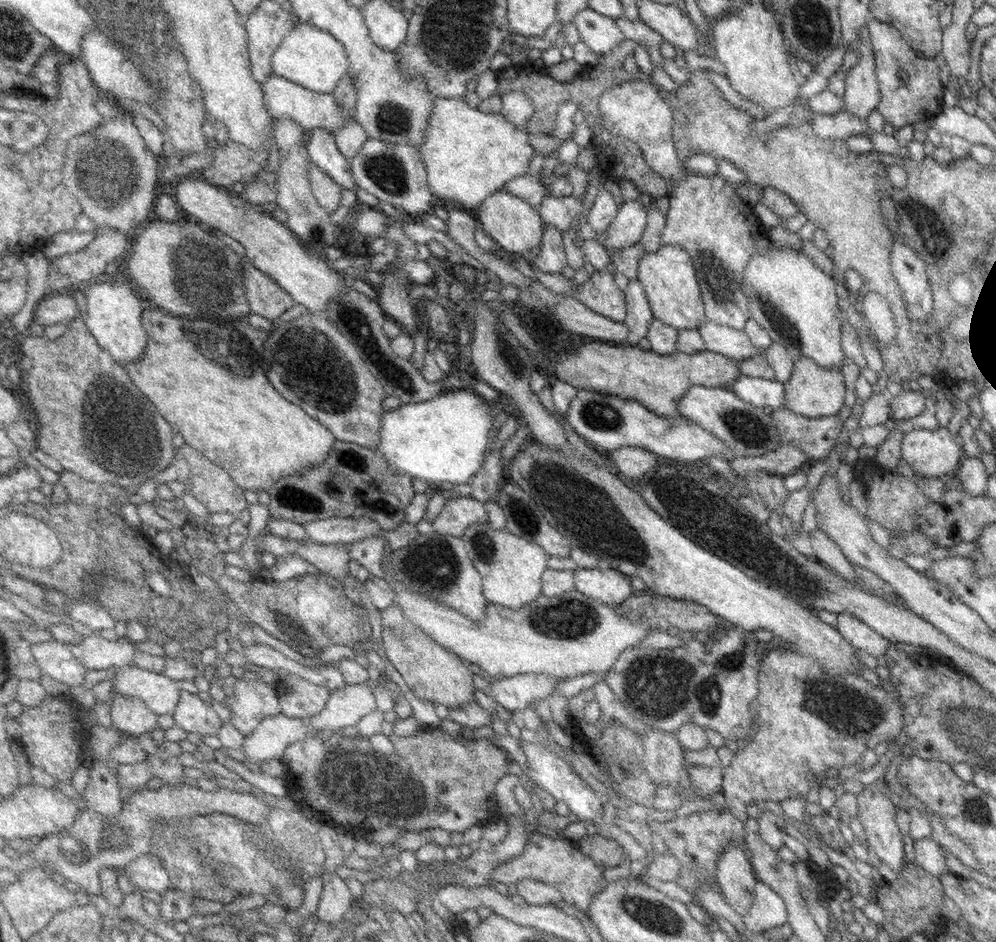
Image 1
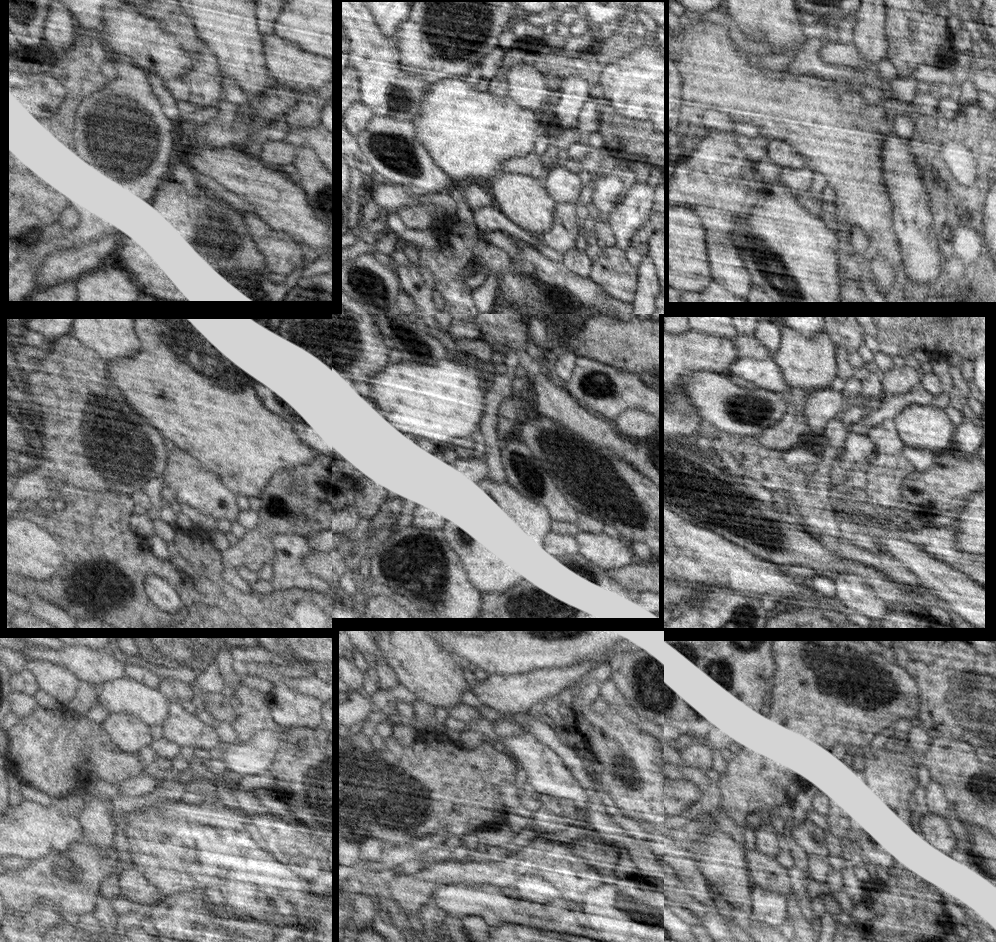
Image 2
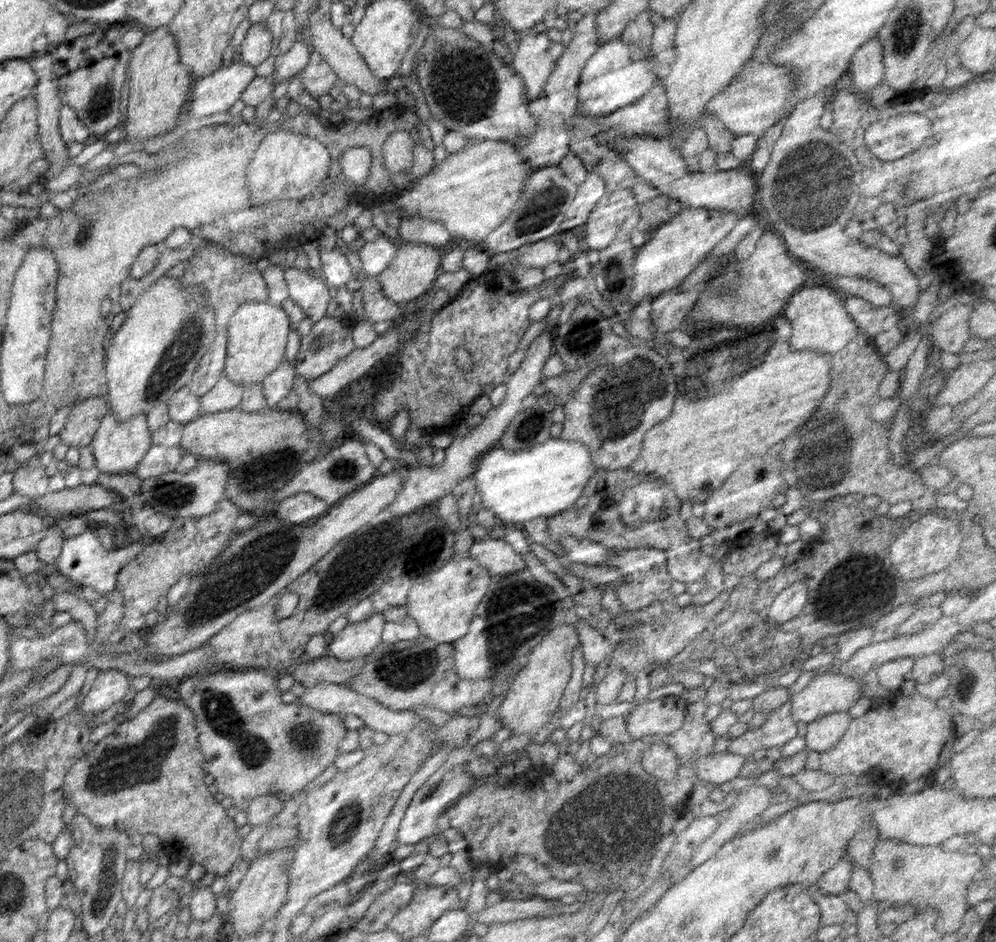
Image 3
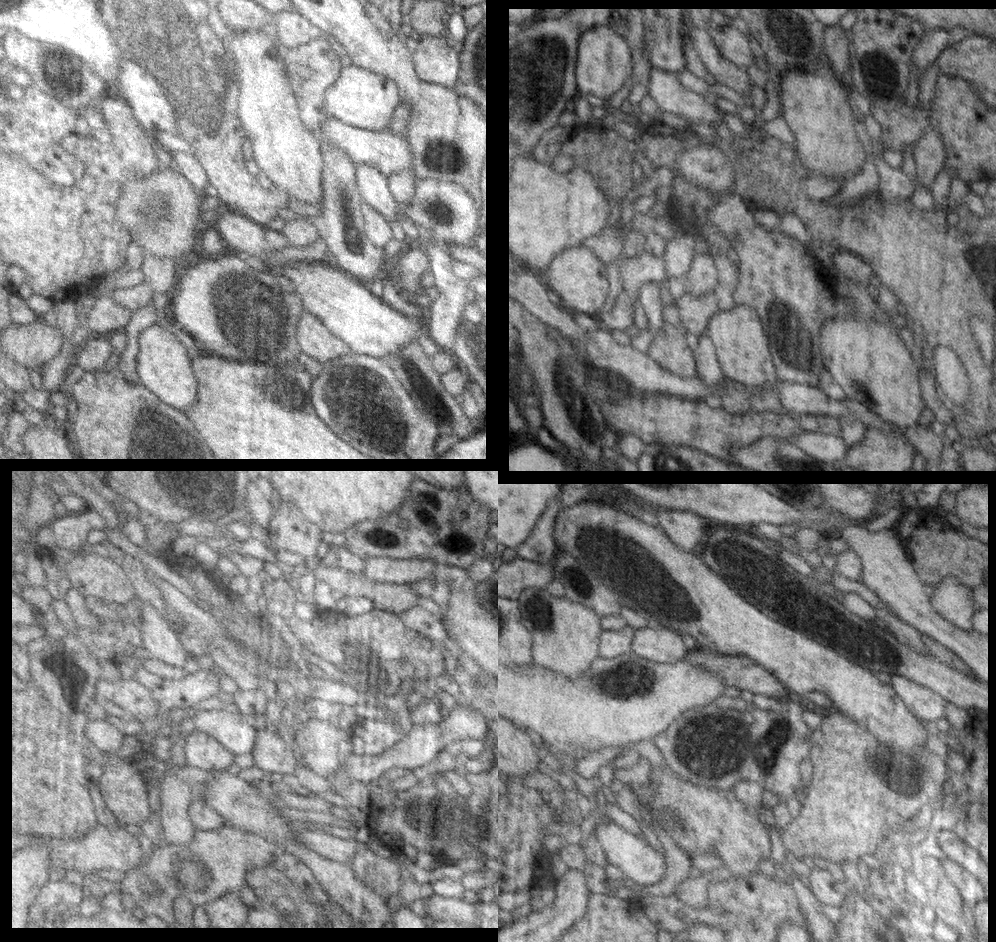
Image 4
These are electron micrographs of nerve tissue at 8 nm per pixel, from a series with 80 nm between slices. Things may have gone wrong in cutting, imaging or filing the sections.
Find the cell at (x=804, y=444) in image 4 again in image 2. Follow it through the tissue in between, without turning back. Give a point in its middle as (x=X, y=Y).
(x=765, y=375)

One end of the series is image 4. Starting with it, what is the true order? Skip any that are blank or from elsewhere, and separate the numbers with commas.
4, 1, 2, 3

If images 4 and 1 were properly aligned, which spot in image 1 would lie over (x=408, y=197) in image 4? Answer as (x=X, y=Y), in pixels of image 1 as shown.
(x=360, y=160)

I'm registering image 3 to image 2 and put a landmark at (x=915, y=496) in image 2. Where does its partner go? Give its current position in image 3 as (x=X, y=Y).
(x=33, y=602)

